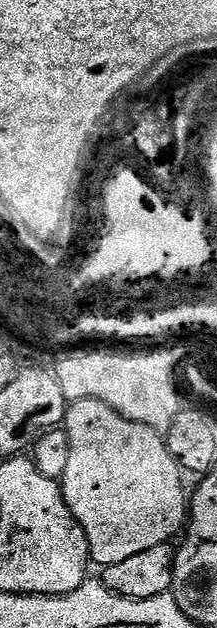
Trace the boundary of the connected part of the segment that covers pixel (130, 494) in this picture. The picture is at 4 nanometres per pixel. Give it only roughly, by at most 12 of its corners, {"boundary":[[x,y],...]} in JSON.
{"boundary":[[73,402],[62,498],[95,566],[177,538],[163,434]]}

